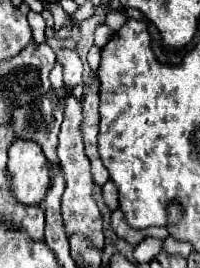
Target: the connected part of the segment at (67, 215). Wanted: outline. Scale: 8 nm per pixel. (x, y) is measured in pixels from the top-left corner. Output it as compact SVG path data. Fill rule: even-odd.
M74 97L66 99L66 117L60 129L60 143L58 143L58 157L62 163L62 171L66 177L66 189L62 195L62 217L64 217L64 227L66 233L72 235L74 231L80 231L92 239L94 245L100 249L104 247L104 235L102 235L102 215L100 209L94 201L94 189L92 189L92 175L90 175L90 161L84 153L82 145L82 135L80 135L80 121L82 121L82 111L80 111L80 101Z

